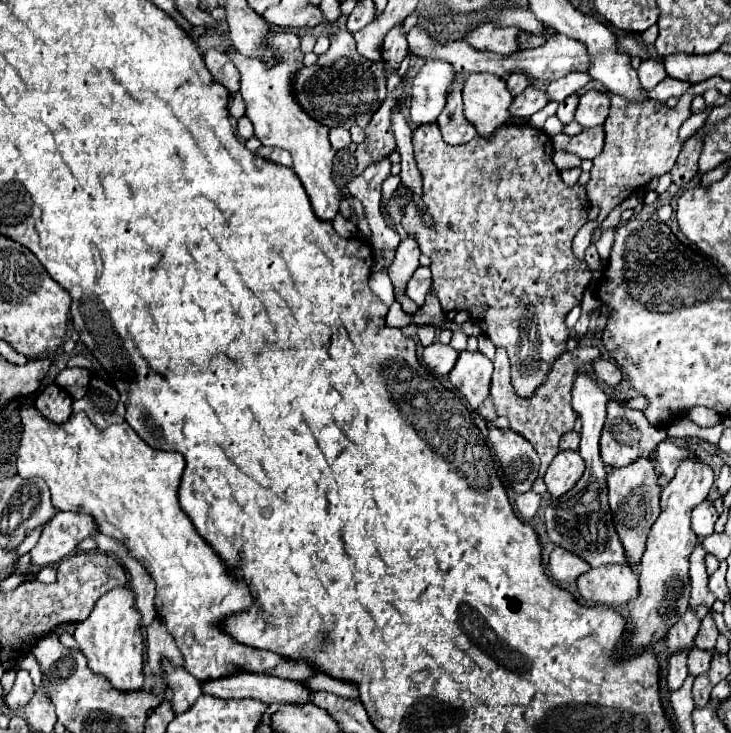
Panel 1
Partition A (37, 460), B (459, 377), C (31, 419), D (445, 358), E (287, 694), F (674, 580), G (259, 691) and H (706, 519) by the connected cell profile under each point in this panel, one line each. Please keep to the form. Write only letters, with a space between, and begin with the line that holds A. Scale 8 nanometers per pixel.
A C
B
D
E G
F
H

